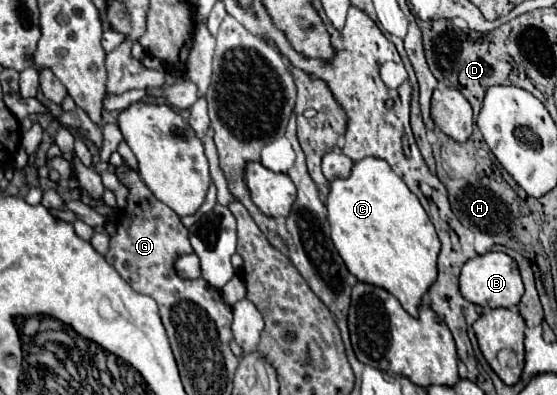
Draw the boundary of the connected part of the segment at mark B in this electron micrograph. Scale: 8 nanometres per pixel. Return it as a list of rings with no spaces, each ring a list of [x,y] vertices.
[[[490,251],[468,259],[460,273],[460,293],[464,299],[480,305],[480,307],[514,307],[520,303],[524,295],[524,283],[518,271],[516,261],[500,251]]]

